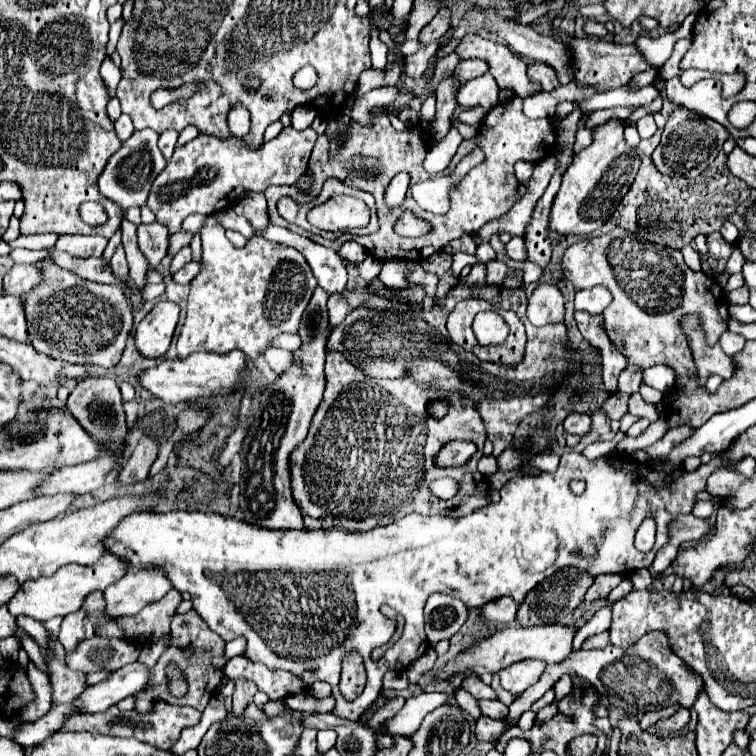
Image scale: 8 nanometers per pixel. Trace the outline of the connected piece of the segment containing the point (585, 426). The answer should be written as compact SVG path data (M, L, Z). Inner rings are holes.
M572 412L572 414L568 414L566 420L564 420L564 430L570 432L570 434L576 434L576 436L584 436L584 434L590 432L590 424L592 424L590 416Z

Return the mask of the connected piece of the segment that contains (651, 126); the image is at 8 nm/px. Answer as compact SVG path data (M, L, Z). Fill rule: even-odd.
M647 115L636 122L638 133L641 139L650 138L657 130L653 115Z

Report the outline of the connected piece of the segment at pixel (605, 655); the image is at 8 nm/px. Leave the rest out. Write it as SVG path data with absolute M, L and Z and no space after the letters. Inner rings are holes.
M650 632L642 636L636 644L632 644L628 650L616 648L608 644L604 650L572 650L572 654L556 666L546 666L544 676L522 692L512 704L510 704L510 714L504 720L492 720L488 716L480 716L476 720L476 740L486 740L486 742L496 742L500 734L508 728L510 722L518 722L518 718L530 710L532 702L536 702L546 690L550 690L562 676L576 676L592 682L592 686L604 694L612 706L622 708L626 714L644 714L644 712L656 712L668 706L678 704L680 708L692 708L700 690L704 690L702 678L680 658L670 650L668 638L662 632Z

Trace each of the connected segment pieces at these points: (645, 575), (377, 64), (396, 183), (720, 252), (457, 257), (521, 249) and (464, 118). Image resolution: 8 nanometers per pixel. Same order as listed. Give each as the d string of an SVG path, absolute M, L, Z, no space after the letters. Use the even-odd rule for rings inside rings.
M644 568L644 570L634 570L628 580L634 584L634 588L638 590L650 590L650 582L652 582L652 576L650 572Z
M370 18L370 22L372 22L372 40L370 40L370 50L372 50L372 68L374 68L374 70L384 70L386 64L388 64L388 48L378 40L378 26L374 24L372 18Z
M400 172L394 176L394 180L390 182L388 190L386 190L386 204L390 208L396 208L402 204L404 196L406 196L406 190L408 190L408 184L410 184L410 174L408 172Z
M712 232L712 234L708 234L706 240L708 240L710 256L716 258L716 260L718 260L718 258L728 258L728 256L732 254L732 250L734 250L730 244L726 244L726 242L722 240L720 232Z
M459 252L453 255L452 274L454 274L454 276L460 276L460 270L462 270L464 266L474 266L479 263L475 255Z
M512 236L506 245L506 254L512 258L512 260L526 260L526 246L524 246L524 240L518 238L518 236Z
M472 108L472 110L466 110L460 114L460 122L462 124L482 124L484 114L486 114L484 108Z

